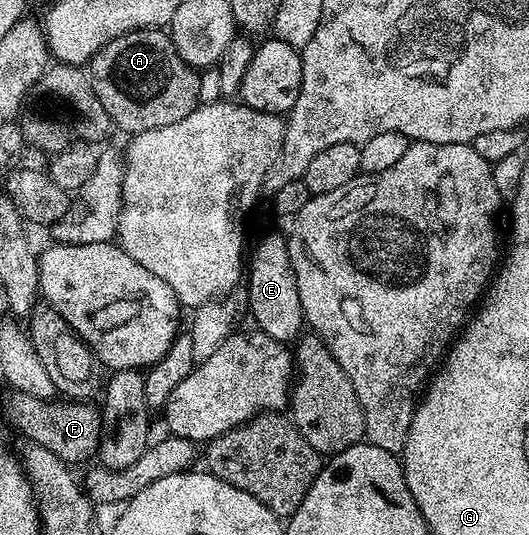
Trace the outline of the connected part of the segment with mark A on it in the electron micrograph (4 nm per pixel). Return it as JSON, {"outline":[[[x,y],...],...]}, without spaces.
{"outline":[[[138,28],[126,32],[121,38],[113,38],[96,56],[89,61],[91,85],[105,110],[109,114],[112,125],[116,129],[124,128],[127,134],[157,130],[161,126],[173,126],[173,122],[181,122],[185,114],[198,108],[201,103],[199,95],[200,73],[191,68],[177,54],[170,35],[158,28]]]}

